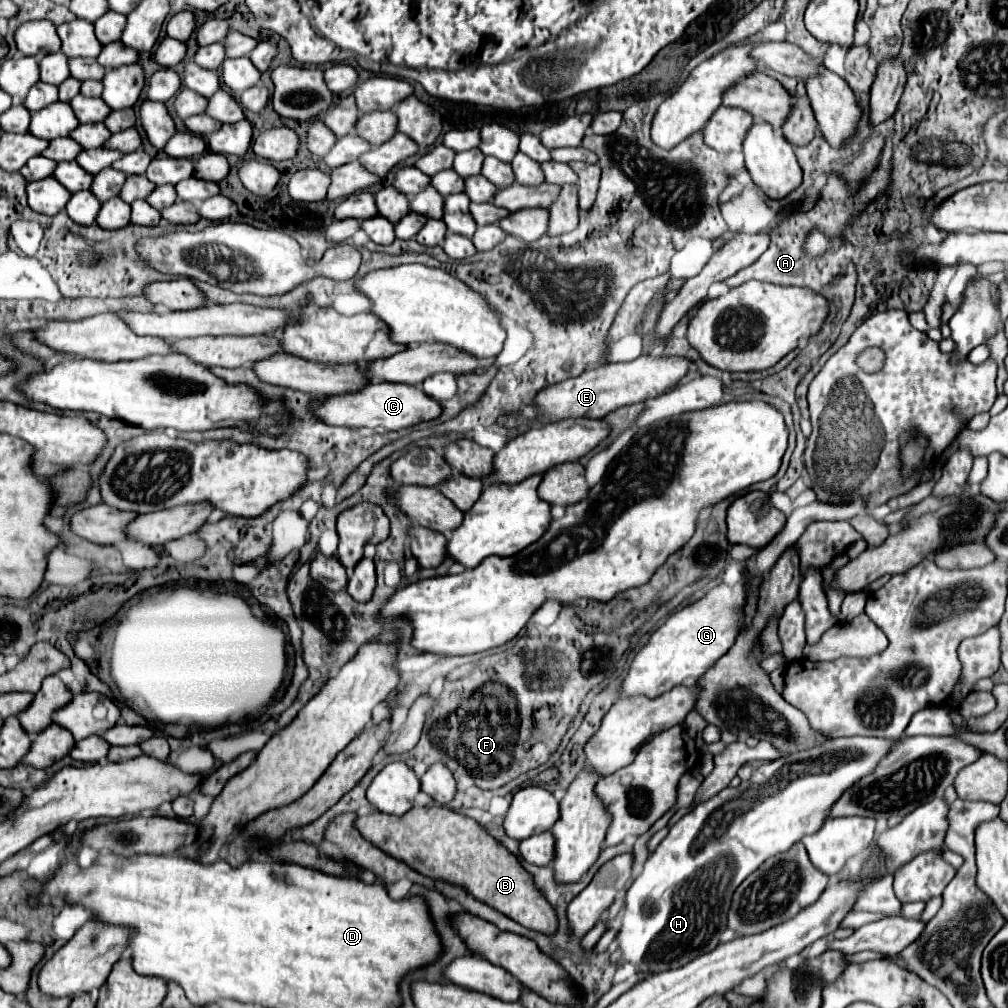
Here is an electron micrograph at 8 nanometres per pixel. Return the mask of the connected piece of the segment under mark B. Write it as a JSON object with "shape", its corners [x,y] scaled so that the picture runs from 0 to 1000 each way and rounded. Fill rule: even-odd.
{"shape":[[[411,800],[403,810],[387,810],[373,806],[353,813],[355,823],[363,833],[381,843],[383,847],[403,855],[417,867],[438,871],[464,881],[474,893],[506,909],[514,917],[536,927],[550,927],[554,923],[552,903],[530,875],[530,869],[518,861],[514,851],[494,837],[486,827],[468,812],[450,806],[442,800],[415,802]]]}

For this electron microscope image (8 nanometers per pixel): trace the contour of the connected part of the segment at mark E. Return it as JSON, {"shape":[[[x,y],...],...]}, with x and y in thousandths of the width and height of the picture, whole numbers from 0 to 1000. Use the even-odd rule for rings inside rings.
{"shape":[[[639,351],[627,359],[605,359],[605,361],[593,363],[593,365],[585,365],[571,375],[563,375],[560,379],[554,379],[554,381],[538,387],[532,393],[532,405],[536,409],[534,415],[538,415],[538,411],[546,411],[548,413],[546,419],[554,419],[554,417],[562,417],[562,415],[599,415],[603,409],[607,409],[619,401],[639,399],[639,397],[653,395],[655,391],[663,389],[683,371],[685,363],[687,363],[687,357],[677,355],[677,353],[643,353],[643,351]]]}

